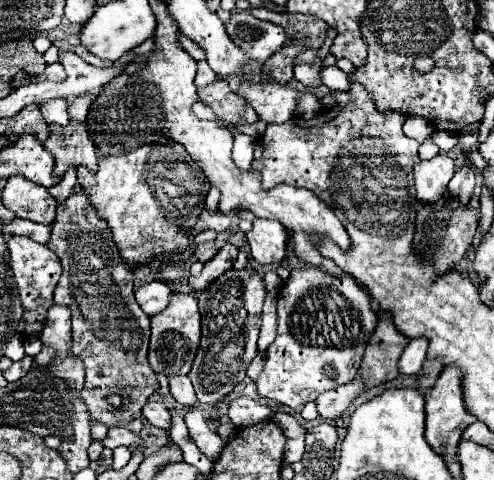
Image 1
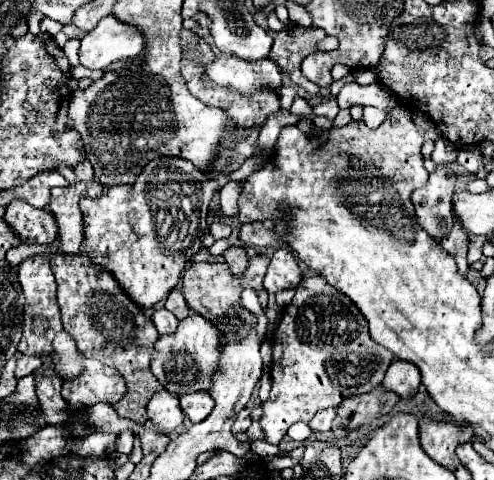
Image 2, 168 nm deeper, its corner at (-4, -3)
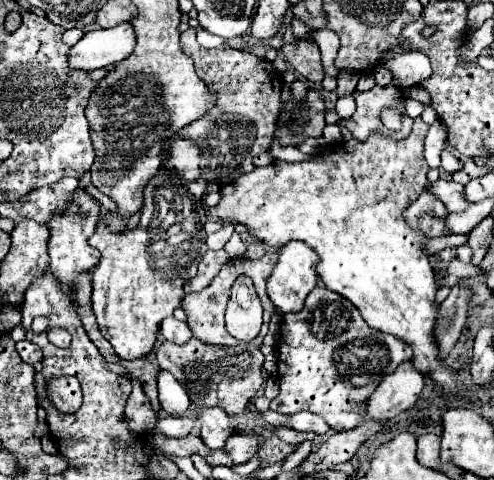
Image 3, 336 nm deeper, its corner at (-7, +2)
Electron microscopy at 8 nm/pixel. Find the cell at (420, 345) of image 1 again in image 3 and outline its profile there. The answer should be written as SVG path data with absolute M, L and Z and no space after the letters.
M401 363L399 369L387 375L367 401L371 421L387 423L399 413L411 409L423 389L423 375L411 363Z

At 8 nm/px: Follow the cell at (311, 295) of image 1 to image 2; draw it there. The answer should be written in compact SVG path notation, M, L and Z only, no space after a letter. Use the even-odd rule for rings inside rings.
M314 274L300 282L292 304L286 306L280 328L274 332L272 390L270 398L262 402L260 418L264 440L270 444L280 444L294 422L310 422L318 410L340 406L344 398L368 392L384 380L394 354L370 338L366 318L348 302L324 276ZM368 356L370 368L366 368Z

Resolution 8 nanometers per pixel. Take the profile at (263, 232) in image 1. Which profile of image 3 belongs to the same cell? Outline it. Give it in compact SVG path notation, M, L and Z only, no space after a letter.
M291 241L279 251L279 263L275 265L275 271L267 281L267 293L275 309L279 309L281 313L297 313L299 309L303 309L307 293L311 293L311 289L317 285L317 263L317 253L299 241Z

